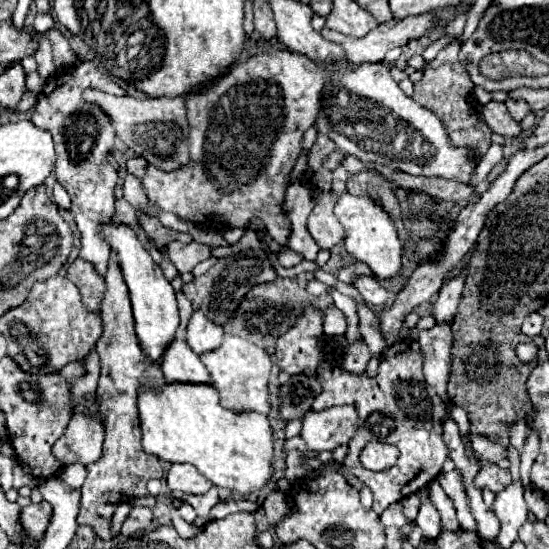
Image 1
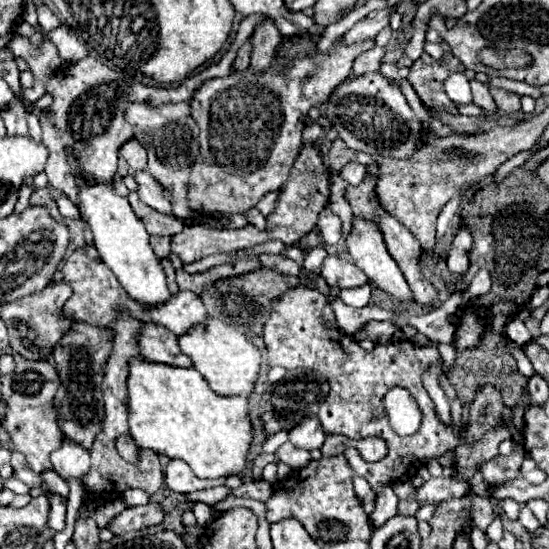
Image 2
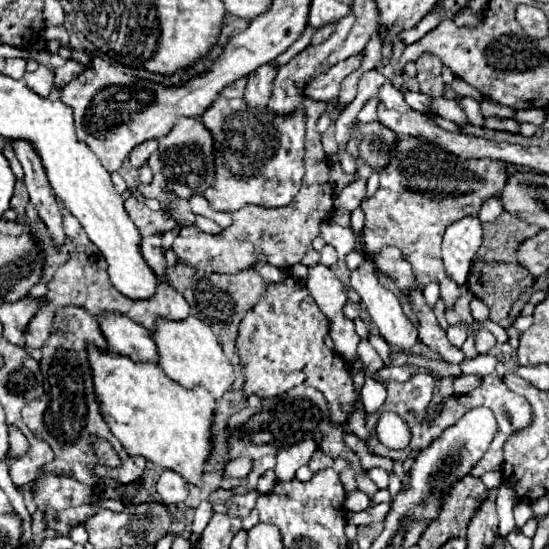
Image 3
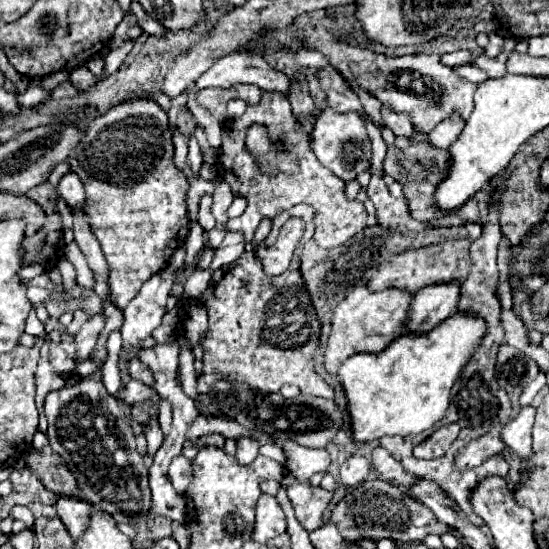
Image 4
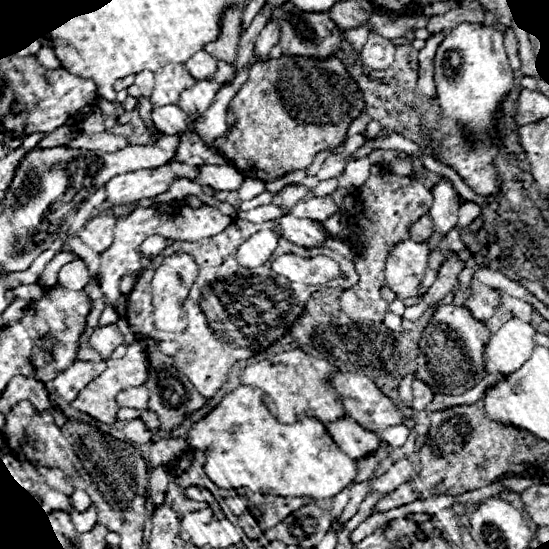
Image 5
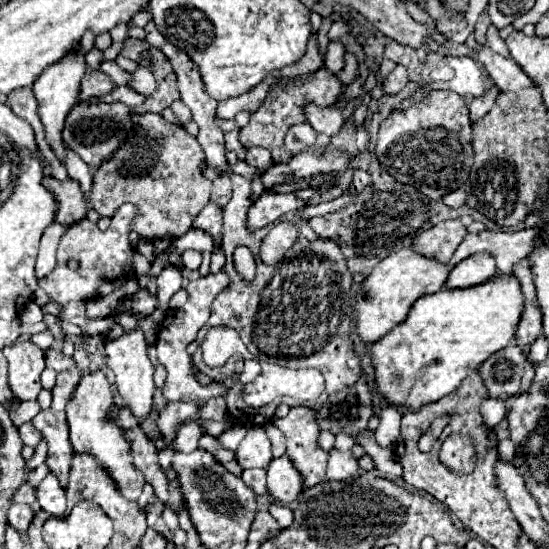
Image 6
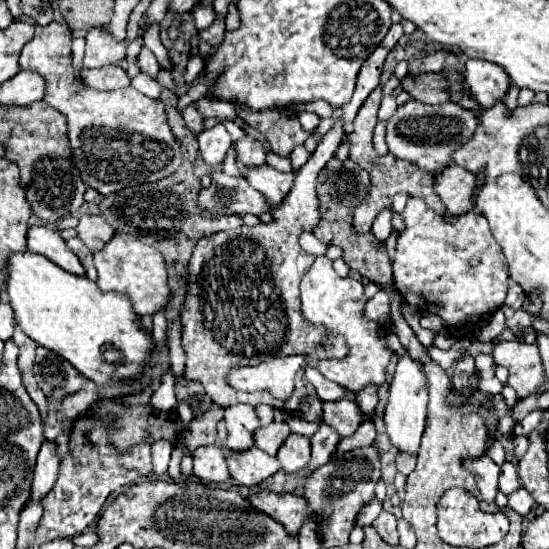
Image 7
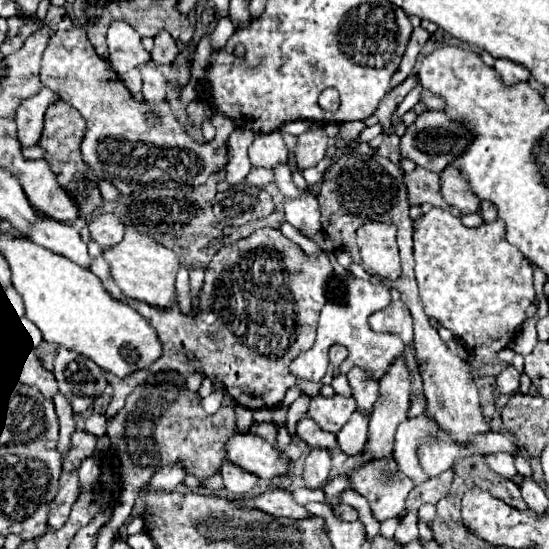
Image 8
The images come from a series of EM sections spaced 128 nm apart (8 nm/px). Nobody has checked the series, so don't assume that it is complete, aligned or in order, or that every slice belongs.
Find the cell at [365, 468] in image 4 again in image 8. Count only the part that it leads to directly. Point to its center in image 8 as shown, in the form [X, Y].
[238, 481]

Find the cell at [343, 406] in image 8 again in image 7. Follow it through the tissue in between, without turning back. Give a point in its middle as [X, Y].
[312, 410]

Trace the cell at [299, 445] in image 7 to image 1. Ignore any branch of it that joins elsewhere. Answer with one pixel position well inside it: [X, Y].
[324, 431]

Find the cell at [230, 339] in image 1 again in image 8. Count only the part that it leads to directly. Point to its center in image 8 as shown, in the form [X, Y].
[145, 272]

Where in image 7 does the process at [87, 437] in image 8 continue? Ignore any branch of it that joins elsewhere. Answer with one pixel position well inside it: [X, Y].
[48, 461]

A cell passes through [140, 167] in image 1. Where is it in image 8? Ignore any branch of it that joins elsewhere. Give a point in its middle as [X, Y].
[165, 52]

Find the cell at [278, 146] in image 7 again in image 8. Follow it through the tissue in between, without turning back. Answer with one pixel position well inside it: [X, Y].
[312, 146]

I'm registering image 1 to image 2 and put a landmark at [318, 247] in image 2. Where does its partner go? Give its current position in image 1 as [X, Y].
[320, 249]

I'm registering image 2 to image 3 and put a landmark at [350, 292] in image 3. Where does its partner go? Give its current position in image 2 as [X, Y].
[355, 269]

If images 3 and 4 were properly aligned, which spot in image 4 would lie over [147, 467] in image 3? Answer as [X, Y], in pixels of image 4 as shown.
[387, 456]

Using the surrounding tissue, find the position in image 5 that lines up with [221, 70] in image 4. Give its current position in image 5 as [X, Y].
[428, 131]

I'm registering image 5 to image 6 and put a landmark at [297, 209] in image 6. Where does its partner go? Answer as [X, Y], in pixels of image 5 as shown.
[342, 264]

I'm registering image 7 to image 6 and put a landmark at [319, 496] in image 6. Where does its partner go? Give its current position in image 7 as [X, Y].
[229, 496]

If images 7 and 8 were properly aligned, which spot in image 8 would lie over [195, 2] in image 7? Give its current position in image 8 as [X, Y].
[220, 9]

